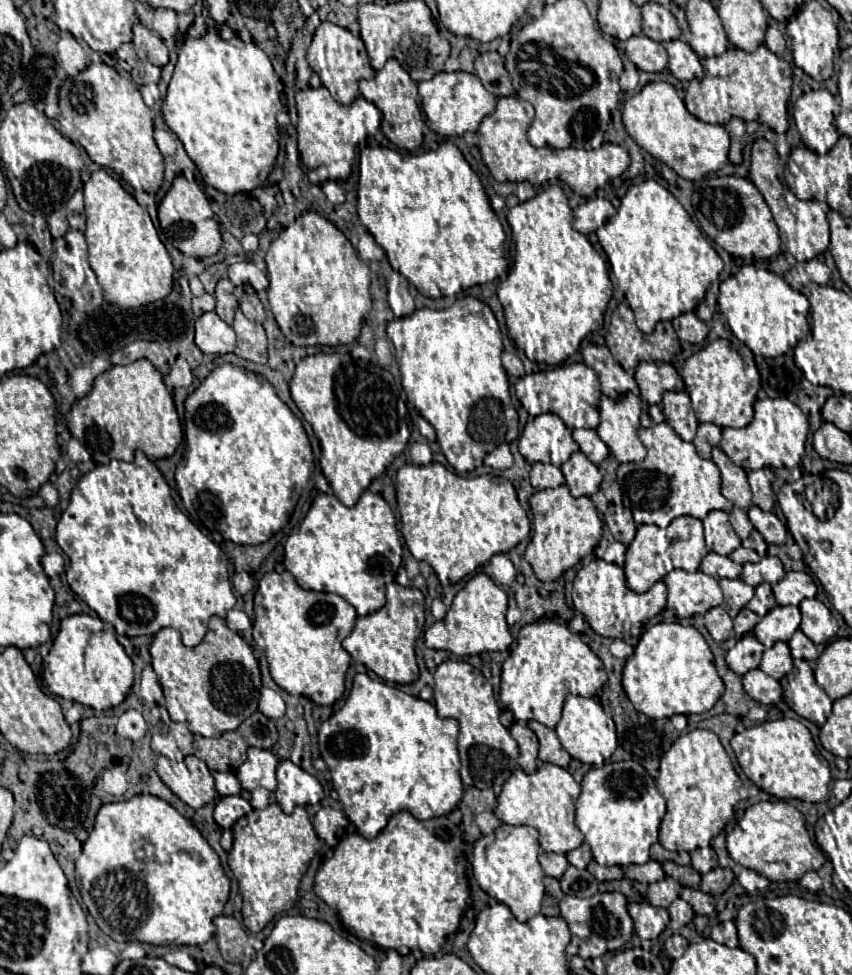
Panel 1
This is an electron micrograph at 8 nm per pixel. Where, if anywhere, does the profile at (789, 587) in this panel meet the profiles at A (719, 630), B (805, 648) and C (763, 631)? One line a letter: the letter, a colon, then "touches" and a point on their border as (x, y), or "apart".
A: apart
B: apart
C: touches (787, 605)

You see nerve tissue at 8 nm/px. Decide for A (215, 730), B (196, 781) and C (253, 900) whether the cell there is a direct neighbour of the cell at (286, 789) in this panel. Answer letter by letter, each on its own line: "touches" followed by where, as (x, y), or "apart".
A: apart
B: apart
C: touches (290, 812)

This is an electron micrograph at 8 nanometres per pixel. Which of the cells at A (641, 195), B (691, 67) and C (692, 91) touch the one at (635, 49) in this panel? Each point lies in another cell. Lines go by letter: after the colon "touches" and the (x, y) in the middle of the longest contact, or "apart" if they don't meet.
A: apart
B: touches (667, 55)
C: apart

